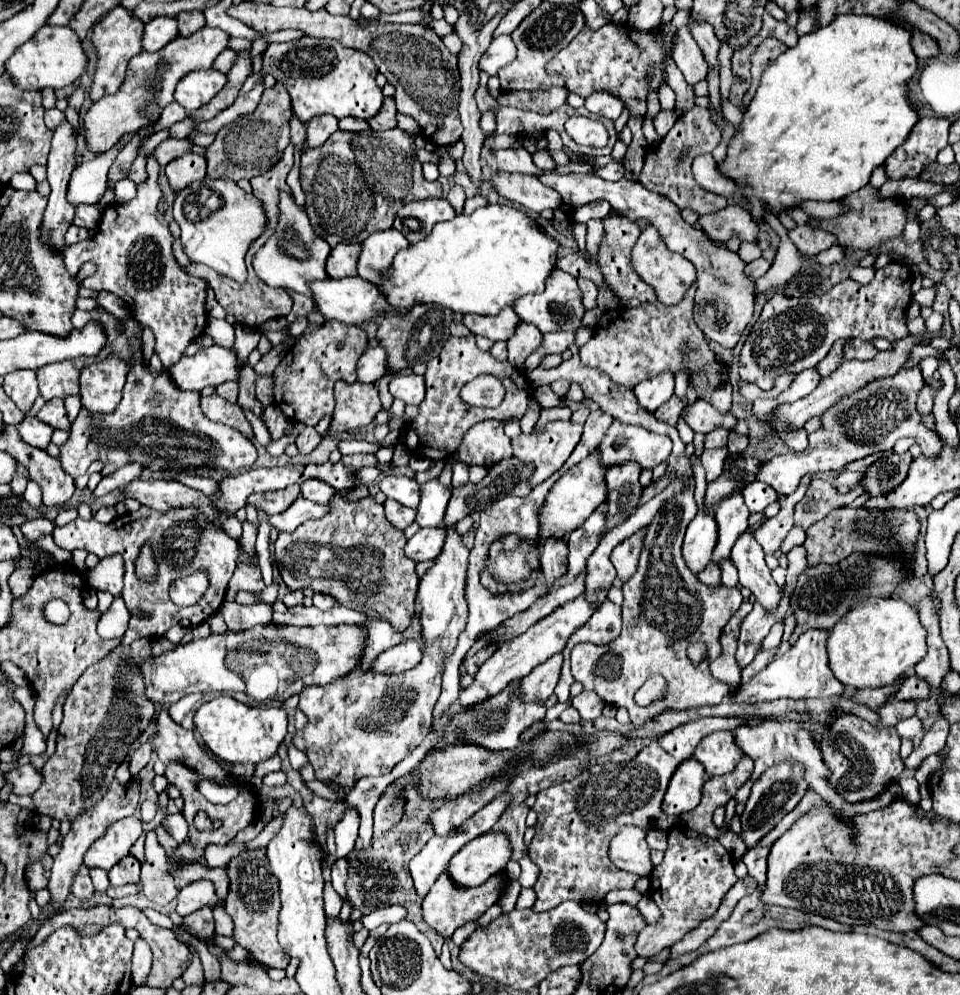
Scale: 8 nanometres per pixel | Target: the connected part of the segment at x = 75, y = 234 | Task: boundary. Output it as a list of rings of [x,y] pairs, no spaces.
[[[71,225],[71,229],[69,229],[69,231],[67,231],[67,235],[65,235],[65,241],[67,241],[67,245],[79,243],[79,241],[83,241],[83,239],[89,239],[89,233],[87,233],[87,229],[83,229],[83,227],[77,227],[77,225]]]

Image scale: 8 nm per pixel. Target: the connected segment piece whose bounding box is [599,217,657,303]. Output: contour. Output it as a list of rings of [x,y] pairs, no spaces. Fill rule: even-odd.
[[[607,217],[605,219],[605,229],[607,229],[607,235],[605,235],[605,241],[601,245],[601,253],[599,253],[599,263],[603,267],[603,273],[605,273],[605,281],[609,283],[609,287],[613,289],[613,293],[619,297],[619,299],[639,299],[641,303],[653,303],[657,301],[657,293],[655,289],[645,283],[633,269],[633,263],[631,263],[631,251],[633,251],[633,245],[637,243],[637,237],[639,237],[639,229],[633,221],[629,219],[623,219],[623,217]]]

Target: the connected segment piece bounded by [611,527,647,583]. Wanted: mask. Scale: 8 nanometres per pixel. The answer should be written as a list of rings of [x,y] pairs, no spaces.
[[[641,527],[637,533],[633,533],[629,539],[625,539],[623,543],[619,543],[613,553],[611,553],[611,563],[617,569],[617,579],[621,583],[625,583],[637,569],[637,561],[639,561],[639,553],[641,553],[641,545],[645,543],[645,531],[647,527]]]

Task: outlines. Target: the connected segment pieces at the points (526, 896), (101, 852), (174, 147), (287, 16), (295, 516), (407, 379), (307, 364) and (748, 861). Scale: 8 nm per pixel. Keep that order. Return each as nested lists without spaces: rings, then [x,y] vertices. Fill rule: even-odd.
[[[522,888],[517,899],[515,909],[525,909],[525,907],[533,907],[535,901],[535,891],[533,888]]]
[[[135,815],[125,817],[121,821],[115,821],[109,827],[109,833],[101,837],[101,841],[93,843],[89,847],[89,853],[85,853],[85,865],[87,867],[101,867],[111,869],[121,857],[129,853],[129,847],[139,839],[139,819]]]
[[[165,139],[165,141],[153,151],[153,155],[155,155],[157,161],[165,167],[165,165],[171,163],[173,159],[177,159],[177,157],[181,157],[181,155],[185,155],[185,153],[191,153],[193,147],[195,147],[195,143],[189,141],[189,139]]]
[[[241,1],[239,5],[229,7],[229,15],[241,19],[249,27],[269,33],[281,29],[299,29],[309,37],[329,37],[341,41],[345,47],[359,49],[367,53],[377,69],[387,77],[387,83],[395,87],[397,111],[411,115],[419,125],[427,141],[437,147],[449,147],[461,139],[463,125],[459,121],[459,95],[461,95],[461,77],[457,69],[457,57],[445,47],[441,37],[433,31],[427,31],[423,25],[401,25],[401,23],[381,23],[369,21],[361,25],[359,21],[343,15],[331,15],[325,9],[309,11],[297,7],[273,7],[271,3],[249,3]]]
[[[299,497],[287,511],[283,511],[279,515],[271,515],[269,523],[279,531],[293,531],[293,529],[297,529],[299,525],[303,525],[309,519],[325,517],[331,511],[329,507],[331,507],[329,503],[321,505],[321,503]]]
[[[397,375],[389,383],[389,391],[407,405],[419,405],[425,397],[425,381],[421,375]]]
[[[333,319],[325,321],[311,333],[303,333],[273,373],[275,403],[289,419],[301,421],[305,425],[317,425],[325,415],[333,417],[333,385],[339,379],[345,379],[347,383],[357,381],[355,365],[367,347],[369,337],[363,329]]]
[[[757,845],[757,847],[753,847],[753,849],[747,849],[747,853],[743,855],[743,863],[747,865],[749,875],[755,877],[761,887],[765,885],[767,855],[769,855],[769,849],[767,849],[767,847],[761,847],[761,845]]]

